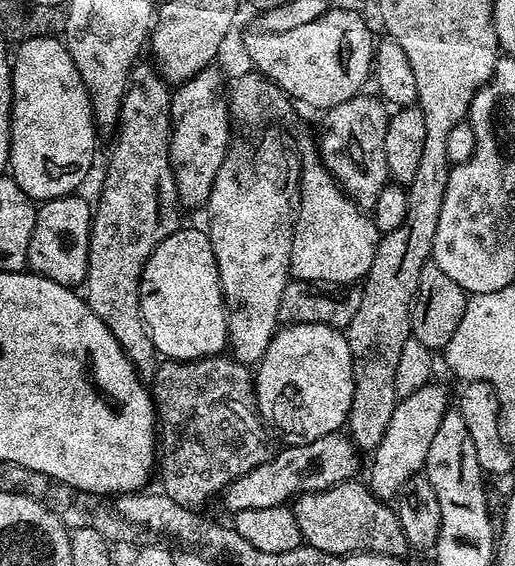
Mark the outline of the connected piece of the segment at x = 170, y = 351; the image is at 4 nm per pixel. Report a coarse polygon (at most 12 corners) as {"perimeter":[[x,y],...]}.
{"perimeter":[[209,233],[152,252],[140,308],[163,359],[228,346]]}

